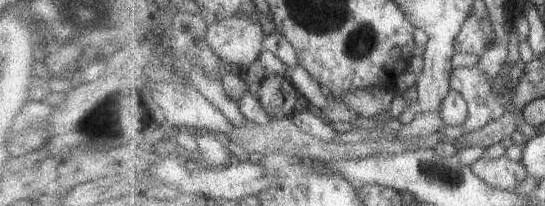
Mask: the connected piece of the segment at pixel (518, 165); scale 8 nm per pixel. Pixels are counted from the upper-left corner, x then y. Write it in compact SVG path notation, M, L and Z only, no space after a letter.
M505 155L497 158L482 156L470 165L474 174L488 185L503 190L513 190L529 173L521 161L511 160Z

